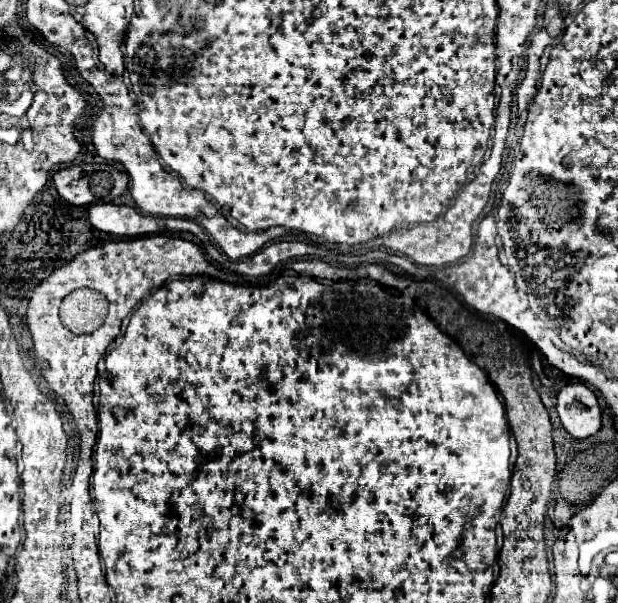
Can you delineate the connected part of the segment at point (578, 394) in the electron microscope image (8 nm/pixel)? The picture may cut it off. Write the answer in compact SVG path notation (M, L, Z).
M568 384L556 396L562 426L574 438L588 438L600 430L600 406L594 392L584 384Z

